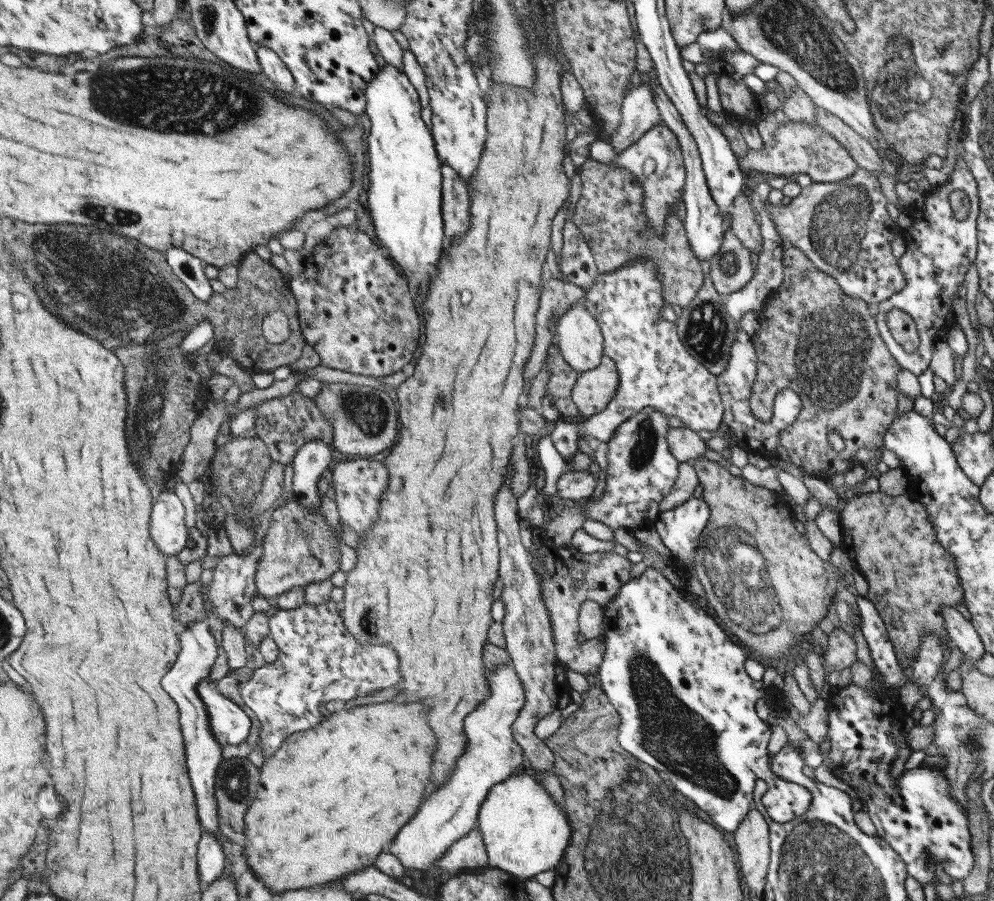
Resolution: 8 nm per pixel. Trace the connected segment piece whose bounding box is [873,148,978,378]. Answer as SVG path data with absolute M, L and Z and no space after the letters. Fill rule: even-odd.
M962 148L959 149L959 155L957 155L957 162L951 170L951 176L949 180L941 183L940 185L932 185L926 193L918 196L916 201L922 202L921 207L906 207L903 208L906 211L908 217L912 220L910 225L903 230L900 230L901 234L899 236L905 242L905 252L898 258L898 263L901 272L906 278L906 285L895 294L889 296L885 300L878 303L873 309L874 321L878 333L880 334L881 340L885 343L886 348L891 353L891 356L896 360L896 363L901 369L908 370L913 373L913 376L919 377L919 374L928 367L930 363L931 356L931 346L935 342L935 338L941 338L945 336L947 328L953 326L954 320L951 315L951 300L953 300L953 294L957 290L957 287L963 282L963 276L967 272L970 264L974 263L974 258L976 257L976 218L978 217L978 196L976 193L976 183L973 180L973 176L969 174L963 158L961 158ZM953 190L963 190L963 192L968 196L969 199L969 210L968 215L964 220L956 220L953 217L953 212L951 211L951 206L947 201L947 196L949 192ZM892 308L898 308L906 312L916 324L916 329L918 332L919 346L915 352L904 352L904 350L892 339L890 332L888 331L886 322L886 314Z

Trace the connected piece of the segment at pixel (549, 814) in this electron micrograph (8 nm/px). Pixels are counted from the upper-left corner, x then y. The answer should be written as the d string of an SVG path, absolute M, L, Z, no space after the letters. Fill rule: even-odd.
M523 773L513 775L492 789L482 804L478 829L487 847L489 866L525 880L547 870L555 871L566 856L573 836L568 816L561 814L551 794Z

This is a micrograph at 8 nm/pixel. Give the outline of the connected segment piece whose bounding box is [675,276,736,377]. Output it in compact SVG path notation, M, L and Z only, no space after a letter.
M705 276L701 288L691 302L682 306L675 322L675 330L683 348L715 377L725 370L731 344L736 340L736 324L727 312L723 299L724 296L713 288L710 276Z

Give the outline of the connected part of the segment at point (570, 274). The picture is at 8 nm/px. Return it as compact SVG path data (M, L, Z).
M565 221L563 229L561 271L568 281L585 287L587 290L599 273L591 251L587 247L587 240L573 221Z

